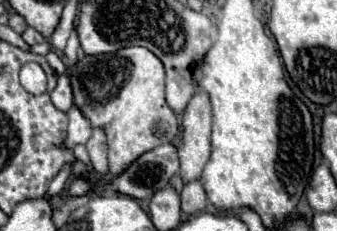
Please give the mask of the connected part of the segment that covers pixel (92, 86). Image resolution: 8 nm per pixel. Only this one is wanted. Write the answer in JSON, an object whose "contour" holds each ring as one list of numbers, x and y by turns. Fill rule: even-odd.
{"contour":[[124,47,116,53,84,57,78,61,78,69,74,75,70,75,70,81,74,89,74,103,80,107,80,111,84,111,92,127,102,127,106,131,108,169,112,175,124,171,130,163,134,163,134,159,138,159,138,155,162,143,170,143,178,135,178,117,164,99,164,65,146,47]]}

